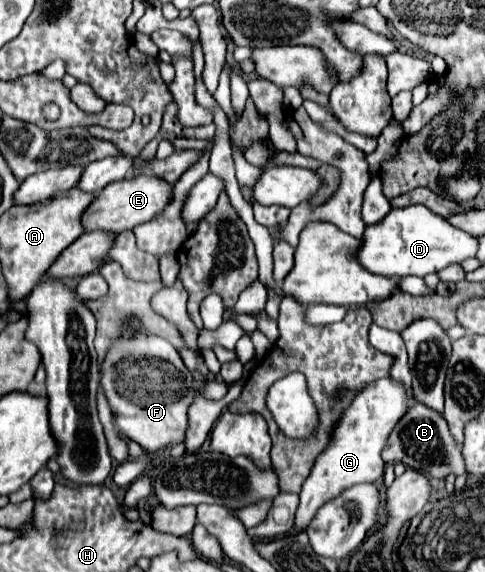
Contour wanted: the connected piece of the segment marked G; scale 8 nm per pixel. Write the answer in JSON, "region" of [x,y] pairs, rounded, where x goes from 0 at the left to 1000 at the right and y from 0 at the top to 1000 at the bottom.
{"region":[[[804,659],[779,663],[763,673],[755,673],[709,715],[701,740],[689,743],[685,764],[672,778],[672,785],[652,799],[647,816],[635,830],[635,837],[623,848],[619,858],[619,886],[610,897],[610,928],[631,925],[631,918],[643,911],[652,890],[680,876],[685,869],[697,869],[709,855],[734,844],[771,844],[792,834],[792,806],[784,799],[788,781],[796,778],[796,767],[812,743],[829,733],[829,726],[849,708],[849,691]]]}

